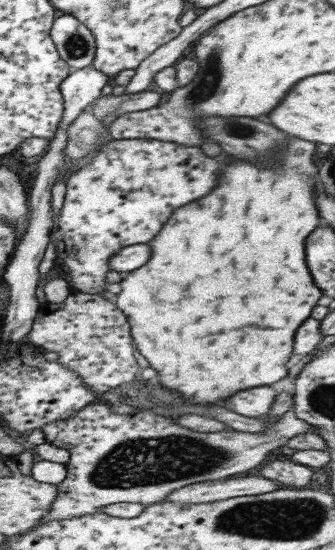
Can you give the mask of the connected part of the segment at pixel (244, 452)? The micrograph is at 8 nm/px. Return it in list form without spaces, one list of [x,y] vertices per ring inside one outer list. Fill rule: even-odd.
[[[101,400],[77,411],[73,417],[49,423],[41,430],[47,443],[70,451],[70,460],[68,476],[58,485],[60,493],[53,509],[32,529],[59,519],[100,514],[106,506],[120,502],[138,502],[146,506],[163,502],[181,487],[247,473],[295,435],[319,433],[317,427],[297,419],[292,409],[287,409],[263,433],[231,429],[200,433],[151,411],[117,413],[109,403]]]

